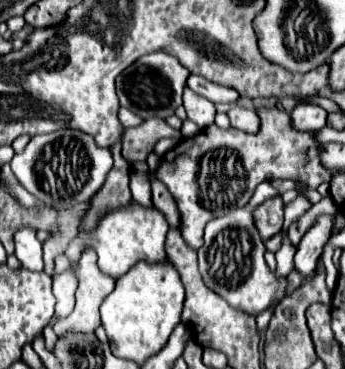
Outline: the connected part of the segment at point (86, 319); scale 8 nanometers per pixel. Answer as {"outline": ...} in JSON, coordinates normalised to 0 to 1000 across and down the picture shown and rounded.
{"outline":[[[243,678],[238,694],[232,694],[232,705],[220,710],[220,721],[214,721],[214,715],[197,705],[197,694],[186,694],[186,688],[159,699],[159,743],[191,737],[191,732],[203,732],[203,726],[214,726],[220,753],[226,753],[220,829],[214,829],[214,840],[209,840],[191,862],[168,867],[168,878],[157,883],[157,900],[162,900],[168,911],[226,905],[226,900],[232,900],[232,905],[272,905],[278,889],[296,878],[296,873],[290,873],[290,824],[296,824],[296,813],[307,808],[307,797],[319,797],[319,791],[330,786],[330,759],[325,759],[319,748],[307,748],[307,743],[284,726],[284,715],[278,715],[278,683],[267,683],[267,678]]]}

